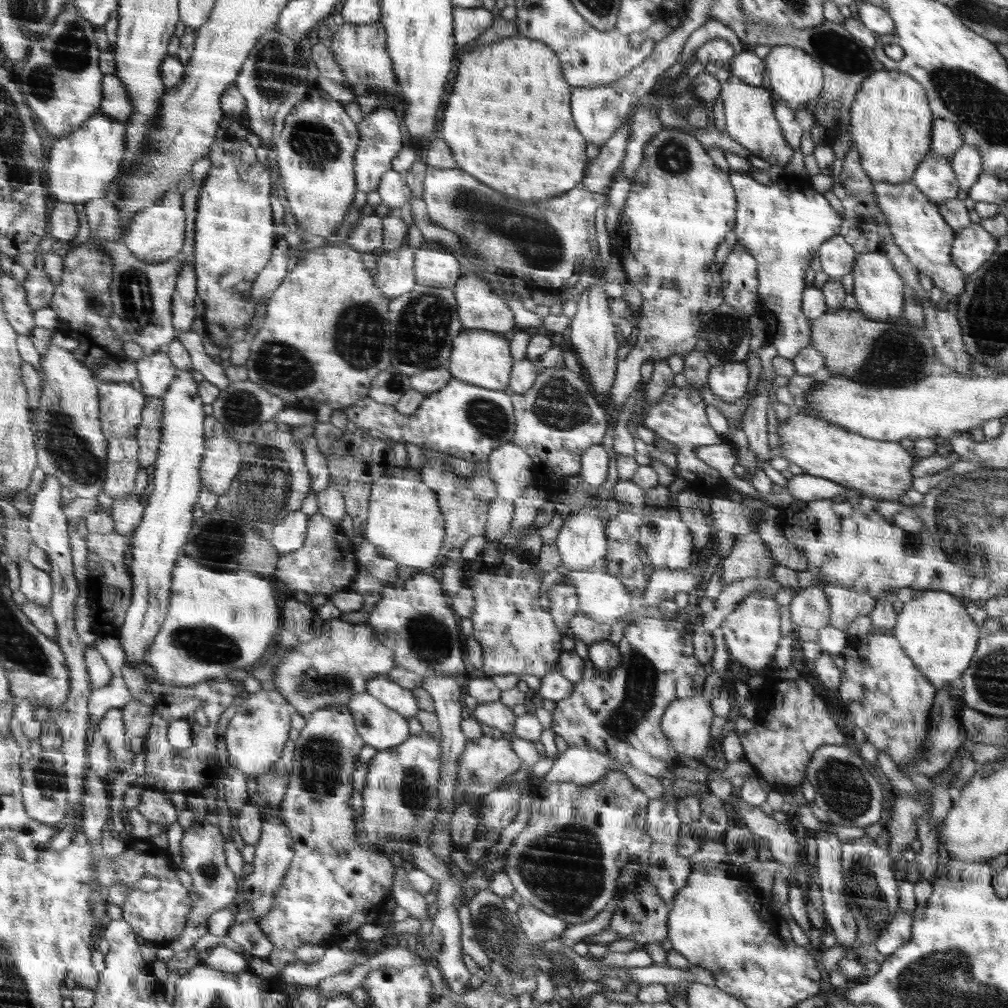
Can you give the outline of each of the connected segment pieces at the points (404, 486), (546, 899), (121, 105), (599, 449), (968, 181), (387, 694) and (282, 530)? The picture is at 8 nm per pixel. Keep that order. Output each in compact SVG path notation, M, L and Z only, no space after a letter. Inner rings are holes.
M397 469L387 477L376 479L371 486L368 516L364 518L363 538L375 544L398 566L408 568L436 568L444 556L444 536L447 520L444 508L434 488L424 483L424 476L416 469Z
M608 771L604 778L592 784L553 782L552 784L543 785L543 787L544 790L540 790L536 794L536 798L532 799L532 812L530 821L527 824L528 827L525 827L518 837L513 840L502 858L502 860L506 860L506 867L502 871L507 874L513 888L516 889L516 892L520 894L520 898L526 904L530 904L530 906L534 906L534 908L538 908L542 912L550 913L551 916L560 917L568 926L588 923L597 915L600 915L600 912L603 912L604 908L607 908L607 905L611 903L618 887L620 870L626 867L628 862L632 862L636 856L648 854L651 845L654 843L651 833L647 830L647 808L650 804L650 798L641 789L636 788L635 783L628 778L627 774L620 771Z
M114 74L104 75L103 104L99 108L108 118L126 122L133 114L131 96L119 76Z
M601 444L583 453L581 477L588 484L589 492L597 494L599 486L607 479L610 457Z
M962 145L950 158L951 168L959 184L959 188L968 192L976 184L982 174L980 154L971 146Z
M387 674L370 680L367 684L367 694L378 697L384 705L407 717L408 720L421 711L414 694L402 685L396 684Z
M304 512L288 513L276 526L273 526L271 543L281 553L298 551L306 542L306 524L310 522Z

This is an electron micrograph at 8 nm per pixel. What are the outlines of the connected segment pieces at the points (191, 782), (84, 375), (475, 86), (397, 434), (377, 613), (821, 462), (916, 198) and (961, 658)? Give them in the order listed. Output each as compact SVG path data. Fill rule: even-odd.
M204 680L190 686L173 686L161 694L155 704L152 726L145 739L146 774L143 786L160 794L170 794L181 791L184 793L199 793L206 786L215 785L222 778L222 770L216 753L216 732L220 714L235 704L235 697L230 688L224 686L226 682L219 680ZM186 719L194 730L193 743L185 749L176 750L167 735L169 724L173 720Z
M50 343L48 351L41 355L42 370L46 383L42 383L42 394L32 412L31 428L36 434L35 447L38 449L38 466L46 475L55 476L62 488L71 494L85 499L96 499L107 482L107 447L110 446L102 430L99 416L99 387L95 374L83 364L72 352Z
M516 34L489 45L479 45L476 50L465 53L462 56L462 62L458 66L456 75L456 84L454 84L454 92L446 104L444 110L444 128L442 128L442 136L446 140L446 144L452 148L454 158L458 160L457 168L464 168L464 172L472 172L472 176L480 176L480 180L484 180L484 184L488 184L490 188L496 188L500 192L506 192L510 196L518 196L520 200L530 200L530 198L548 198L548 196L556 196L562 194L566 190L572 191L574 186L578 186L578 182L584 178L584 166L586 166L586 142L584 136L576 130L572 116L570 116L572 99L572 87L564 78L562 67L558 54L555 49L551 49L547 44L539 40L529 39L528 37Z
M452 377L438 392L426 395L414 413L404 416L395 405L378 404L364 397L345 409L351 427L372 431L388 441L410 442L424 450L436 450L463 458L466 462L485 462L492 451L514 436L514 414L510 395L501 390L482 388Z
M418 574L412 580L396 582L392 586L384 588L381 598L382 600L379 599L368 615L366 624L370 625L372 632L383 645L395 653L395 667L416 672L423 679L430 678L430 676L452 676L456 679L456 674L464 672L462 644L460 644L456 616L454 616L454 610L450 610L450 598L442 592L442 586L436 578L432 578L430 574Z
M807 407L800 408L797 415L778 423L777 430L782 454L806 473L849 486L866 497L878 500L899 502L901 494L906 496L906 492L898 492L898 488L910 480L914 458L900 446L899 441L872 440L872 437L862 436L828 422Z
M912 181L897 184L875 182L874 194L878 197L878 208L886 216L894 242L915 266L917 275L928 276L932 280L934 288L948 294L948 298L951 300L949 306L953 310L957 300L962 296L962 292L966 292L967 278L952 262L951 246L955 231L940 215L938 204L925 196Z
M938 590L918 591L912 600L903 603L903 609L897 614L894 629L896 640L903 646L907 656L915 662L919 672L928 678L936 690L942 690L957 678L961 678L974 657L979 642L979 626L976 626L966 612L964 602L949 592Z

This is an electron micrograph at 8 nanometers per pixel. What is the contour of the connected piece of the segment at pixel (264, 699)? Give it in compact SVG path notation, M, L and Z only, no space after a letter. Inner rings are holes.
M270 690L250 693L246 700L239 700L236 705L236 714L223 734L231 768L240 770L248 778L266 774L282 756L294 708L278 692Z

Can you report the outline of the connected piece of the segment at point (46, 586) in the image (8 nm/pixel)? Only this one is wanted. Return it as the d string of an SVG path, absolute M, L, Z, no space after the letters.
M27 559L19 560L19 589L28 600L28 604L48 607L51 601L51 578L49 573L36 568Z

